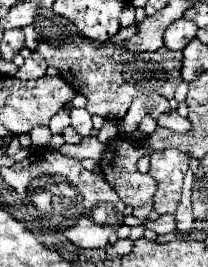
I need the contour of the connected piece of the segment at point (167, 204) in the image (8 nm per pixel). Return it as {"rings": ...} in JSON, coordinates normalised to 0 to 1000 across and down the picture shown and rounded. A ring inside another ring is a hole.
{"rings":[[[779,562],[731,577],[721,652],[760,682],[740,727],[740,787],[760,801],[837,801],[875,719],[875,652],[904,637],[904,584],[865,562]]]}

